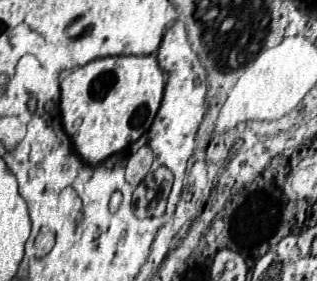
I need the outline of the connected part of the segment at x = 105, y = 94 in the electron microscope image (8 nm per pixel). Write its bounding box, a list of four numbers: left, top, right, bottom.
[61,56,163,164]

